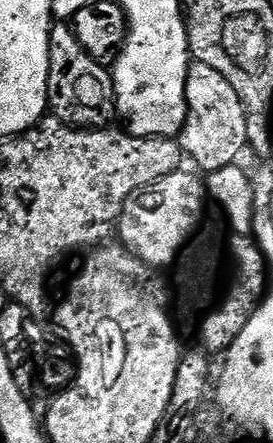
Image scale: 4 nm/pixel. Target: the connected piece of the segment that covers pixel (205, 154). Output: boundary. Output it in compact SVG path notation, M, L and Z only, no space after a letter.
M197 64L188 65L186 78L186 102L188 117L178 137L184 155L197 164L197 169L204 168L205 173L217 172L226 166L236 164L248 142L248 111L238 98L234 86L214 70L214 66Z

